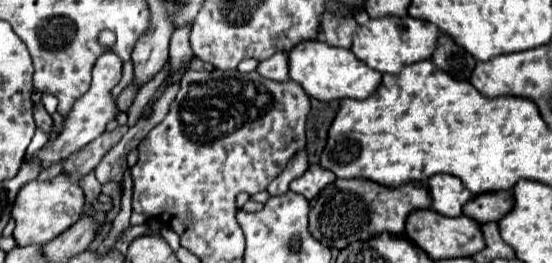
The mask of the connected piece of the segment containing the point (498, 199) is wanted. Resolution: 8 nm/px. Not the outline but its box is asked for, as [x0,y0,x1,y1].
[463,193,515,223]

